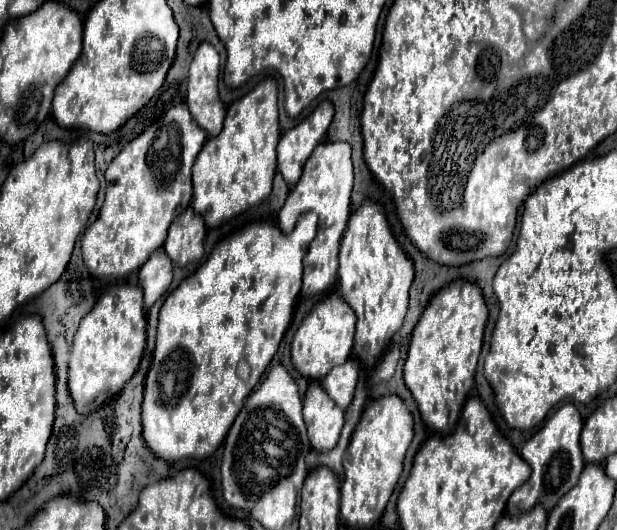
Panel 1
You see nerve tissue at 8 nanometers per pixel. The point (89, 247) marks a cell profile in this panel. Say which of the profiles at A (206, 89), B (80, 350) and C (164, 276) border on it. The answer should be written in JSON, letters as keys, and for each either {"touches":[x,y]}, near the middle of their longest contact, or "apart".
{"A":{"touches":[194,121]},"B":{"touches":[117,282]},"C":{"touches":[147,259]}}

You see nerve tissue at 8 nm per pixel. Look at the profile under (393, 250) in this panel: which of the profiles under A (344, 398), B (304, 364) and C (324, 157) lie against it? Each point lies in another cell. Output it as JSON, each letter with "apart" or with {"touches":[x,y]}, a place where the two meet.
{"A":{"touches":[359,362]},"B":{"touches":[355,315]},"C":{"touches":[338,249]}}

